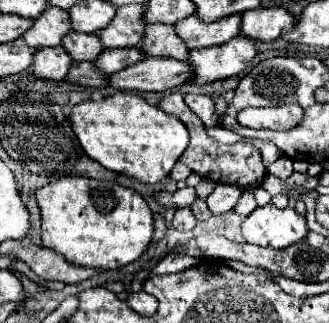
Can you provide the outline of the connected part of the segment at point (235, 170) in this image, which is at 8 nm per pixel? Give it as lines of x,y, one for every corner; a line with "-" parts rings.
173,92
171,96
167,96
161,102
161,108
167,114
177,116
187,126
191,142
189,142
187,150
183,152
183,156
179,160
185,166
189,166
193,172
197,172
199,176
203,176
211,182
231,184
231,186
239,186
239,188
255,188
265,180
265,166
263,166
263,160
261,160
261,152
255,146
251,146
249,142
237,142
237,144
229,146
229,144
219,144
217,140
209,138
205,124
201,122
201,118
197,118
197,114
193,114
189,110
189,106
185,106
181,92

